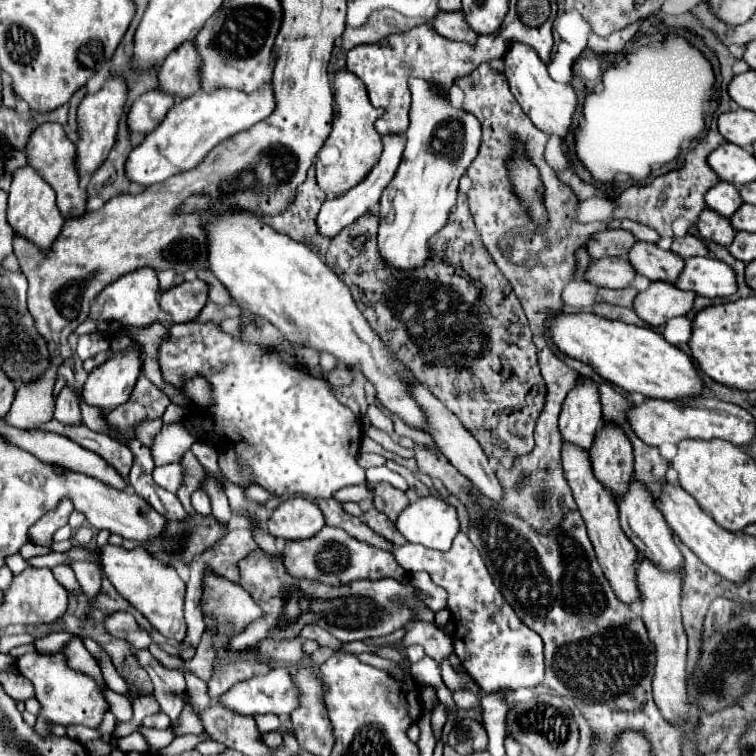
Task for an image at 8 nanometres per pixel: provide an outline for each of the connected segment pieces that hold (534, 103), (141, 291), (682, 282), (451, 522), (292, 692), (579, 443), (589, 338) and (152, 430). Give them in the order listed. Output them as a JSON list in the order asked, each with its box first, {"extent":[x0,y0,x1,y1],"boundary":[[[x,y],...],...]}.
[{"extent":[502,43,576,137],"boundary":[[[512,43],[512,47],[502,57],[502,63],[504,63],[502,73],[510,85],[510,91],[516,97],[516,101],[520,103],[522,111],[532,119],[532,123],[548,135],[564,137],[570,129],[570,123],[572,123],[572,111],[576,109],[574,89],[570,85],[556,83],[548,75],[546,65],[538,57],[538,53],[524,43]]]},{"extent":[76,267,160,335],"boundary":[[[142,267],[136,269],[132,273],[122,275],[120,279],[116,279],[114,283],[110,283],[94,301],[92,313],[90,317],[76,329],[76,335],[86,335],[86,333],[98,333],[100,325],[98,325],[98,317],[102,317],[106,323],[110,325],[122,325],[122,327],[148,327],[156,321],[156,315],[160,313],[160,305],[158,305],[158,277],[156,271],[150,267]]]},{"extent":[674,257,736,299],"boundary":[[[690,257],[686,259],[686,265],[680,277],[676,279],[674,287],[684,289],[684,291],[694,291],[698,297],[708,297],[708,299],[730,297],[732,293],[736,293],[736,275],[726,263],[722,263],[716,257]]]},{"extent":[396,497,460,551],"boundary":[[[436,497],[412,501],[396,519],[396,529],[410,543],[420,543],[428,549],[446,551],[456,537],[460,523],[454,507]]]},{"extent":[220,669,300,715],"boundary":[[[274,669],[268,675],[252,677],[234,685],[220,697],[220,701],[242,715],[290,715],[300,705],[300,691],[288,669]]]},{"extent":[558,377,602,451],"boundary":[[[580,377],[574,391],[568,393],[558,419],[562,441],[576,445],[582,451],[590,451],[600,423],[602,409],[598,401],[598,385]]]},{"extent":[548,313,702,399],"boundary":[[[554,313],[548,321],[548,333],[552,343],[566,355],[576,361],[582,361],[586,365],[592,365],[592,369],[608,383],[624,389],[624,391],[636,391],[642,393],[644,397],[654,397],[654,399],[682,399],[682,397],[698,397],[702,395],[702,381],[698,377],[698,369],[690,361],[686,353],[682,353],[678,347],[670,345],[660,333],[648,329],[648,327],[636,327],[628,325],[622,321],[606,319],[594,313]]]},{"extent":[134,419,160,447],"boundary":[[[152,419],[152,421],[140,421],[138,427],[134,427],[134,437],[138,441],[142,441],[146,447],[152,445],[152,439],[154,435],[158,433],[160,429],[160,419]]]}]

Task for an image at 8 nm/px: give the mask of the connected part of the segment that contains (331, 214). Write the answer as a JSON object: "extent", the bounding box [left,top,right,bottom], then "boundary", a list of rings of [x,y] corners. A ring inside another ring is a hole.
{"extent":[318,135,404,237],"boundary":[[[390,135],[390,137],[384,137],[382,141],[384,141],[384,153],[382,153],[378,165],[368,173],[368,177],[362,183],[358,183],[356,187],[352,187],[348,193],[324,201],[324,205],[320,209],[320,215],[318,215],[318,229],[320,229],[322,235],[336,237],[346,225],[356,221],[360,215],[364,215],[368,211],[368,207],[372,207],[380,201],[382,191],[386,189],[386,185],[390,183],[390,179],[394,177],[394,173],[398,169],[398,163],[400,163],[400,157],[402,157],[402,151],[404,151],[404,137],[402,135]]]}

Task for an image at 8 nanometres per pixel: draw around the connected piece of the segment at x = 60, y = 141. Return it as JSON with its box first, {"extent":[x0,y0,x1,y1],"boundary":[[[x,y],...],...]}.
{"extent":[28,123,86,217],"boundary":[[[42,123],[28,139],[28,163],[42,171],[42,177],[56,191],[58,207],[62,215],[82,217],[86,213],[86,191],[80,187],[80,175],[76,171],[76,145],[66,137],[66,131],[58,123]]]}

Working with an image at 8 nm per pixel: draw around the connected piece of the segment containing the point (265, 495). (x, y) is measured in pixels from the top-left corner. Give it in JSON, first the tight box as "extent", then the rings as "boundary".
{"extent":[245,485,273,503],"boundary":[[[251,485],[245,488],[245,493],[247,499],[251,501],[265,503],[268,501],[273,494],[258,485]]]}

